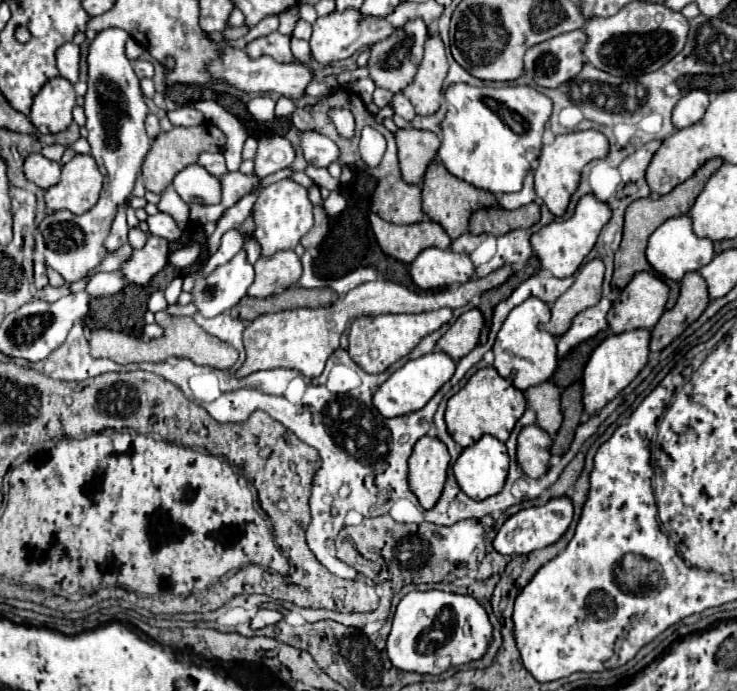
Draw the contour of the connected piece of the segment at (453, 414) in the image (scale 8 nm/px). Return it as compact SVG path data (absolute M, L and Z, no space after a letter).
M495 367L479 369L471 375L467 385L459 389L449 401L445 409L445 423L449 435L461 445L469 447L483 435L493 435L499 441L507 441L509 433L513 431L517 419L527 409L527 399L523 391L515 389L511 379L505 379L497 373Z

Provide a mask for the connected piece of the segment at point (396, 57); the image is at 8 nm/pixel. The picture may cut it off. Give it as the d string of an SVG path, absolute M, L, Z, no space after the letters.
M407 21L407 25L403 25L403 29L395 29L395 33L391 33L387 39L377 41L371 45L371 55L367 61L367 69L369 69L369 77L375 81L377 87L389 89L391 93L399 93L405 85L409 85L417 73L417 65L423 57L423 43L427 41L429 31L425 21Z

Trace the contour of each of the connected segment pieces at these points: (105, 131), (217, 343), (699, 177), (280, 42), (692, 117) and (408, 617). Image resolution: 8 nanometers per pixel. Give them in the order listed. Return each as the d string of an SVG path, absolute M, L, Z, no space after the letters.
M103 29L91 41L87 55L89 89L85 95L85 127L89 131L87 141L91 143L91 155L97 161L101 173L105 175L101 197L97 205L93 205L83 215L73 215L71 211L57 211L47 215L37 227L35 249L43 251L47 265L59 271L69 283L83 279L107 255L103 241L111 229L111 221L121 201L129 201L135 179L141 173L141 165L151 149L151 139L145 133L147 105L143 101L143 93L139 89L139 79L133 71L133 65L125 55L127 39L129 33L123 29Z
M159 311L159 313L155 313L155 323L165 333L163 333L163 337L149 339L149 341L141 341L137 337L109 331L109 329L95 329L89 339L91 357L107 357L119 365L141 363L141 361L157 363L157 361L165 361L167 357L187 357L197 365L207 365L207 367L215 367L215 369L229 369L237 361L237 351L229 343L225 343L217 337L211 337L209 333L199 329L199 325L191 317L173 317L165 311Z
M715 157L711 161L707 161L703 167L699 167L693 177L689 177L687 181L683 181L681 185L677 185L671 193L667 195L661 195L661 197L645 197L645 199L637 199L633 201L627 211L625 211L625 229L623 229L623 241L621 241L621 247L617 249L615 253L615 273L613 273L613 281L611 281L611 289L613 291L621 291L635 273L641 273L641 271L647 271L651 273L653 267L649 265L647 257L645 257L645 249L647 249L647 241L649 241L649 235L661 225L665 223L667 219L671 217L677 217L677 215L685 215L689 213L691 205L695 203L695 197L701 193L703 185L707 183L707 179L721 167L721 159Z
M279 31L269 33L267 37L255 39L245 47L247 55L257 59L263 55L273 57L277 63L291 63L295 57L291 53L291 37L289 35L281 35Z
M689 91L673 107L673 125L677 129L685 129L687 125L701 121L703 113L707 111L707 105L709 105L709 95L705 91Z
M411 591L395 609L393 627L387 637L387 655L401 671L441 675L449 667L481 659L491 633L487 613L473 597L445 591Z

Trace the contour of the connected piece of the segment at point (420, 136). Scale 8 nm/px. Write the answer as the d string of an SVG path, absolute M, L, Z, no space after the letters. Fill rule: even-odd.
M397 129L395 141L399 149L399 167L401 177L407 183L421 183L429 163L435 159L441 139L437 133L423 131L423 129Z

